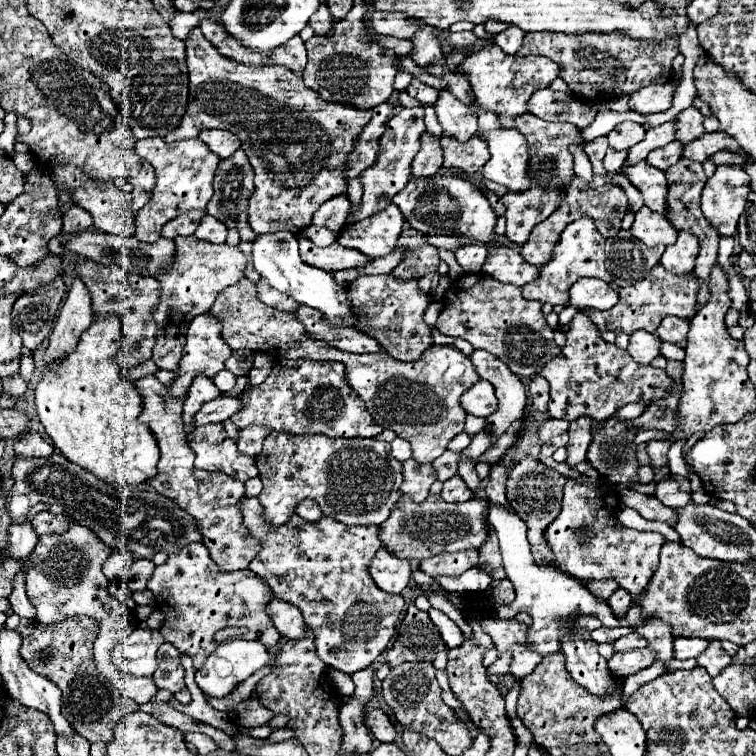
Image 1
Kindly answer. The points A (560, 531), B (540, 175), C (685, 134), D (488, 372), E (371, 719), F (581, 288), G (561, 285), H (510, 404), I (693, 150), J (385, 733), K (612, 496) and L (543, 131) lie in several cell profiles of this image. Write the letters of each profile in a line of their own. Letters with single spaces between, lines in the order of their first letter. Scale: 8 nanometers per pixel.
A K
B L
C
D H
E J
F
G
I

